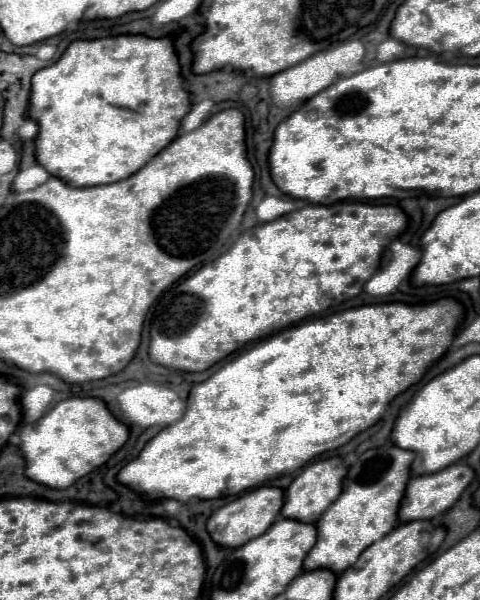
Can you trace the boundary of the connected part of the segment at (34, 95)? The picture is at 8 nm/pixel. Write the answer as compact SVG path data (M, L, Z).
M115 35L115 37L101 37L101 39L77 39L73 41L67 51L61 55L61 59L45 69L39 69L33 75L33 89L31 89L31 109L29 115L39 123L39 135L37 135L37 161L55 177L63 179L65 183L73 187L91 187L91 185L105 185L115 183L121 179L131 177L135 171L139 171L143 165L147 165L167 143L171 143L179 135L179 127L183 117L191 111L191 99L189 93L183 87L183 75L179 57L173 45L173 35L167 37L147 37L147 35Z

